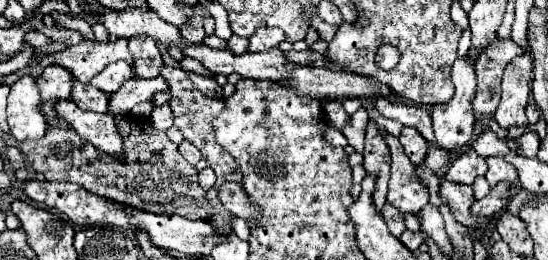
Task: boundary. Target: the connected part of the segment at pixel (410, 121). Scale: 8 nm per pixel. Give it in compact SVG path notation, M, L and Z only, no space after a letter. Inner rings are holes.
M376 99L376 109L386 117L394 119L404 127L416 127L418 133L434 147L434 131L430 113L418 105L410 105L406 101L388 101L388 99Z

